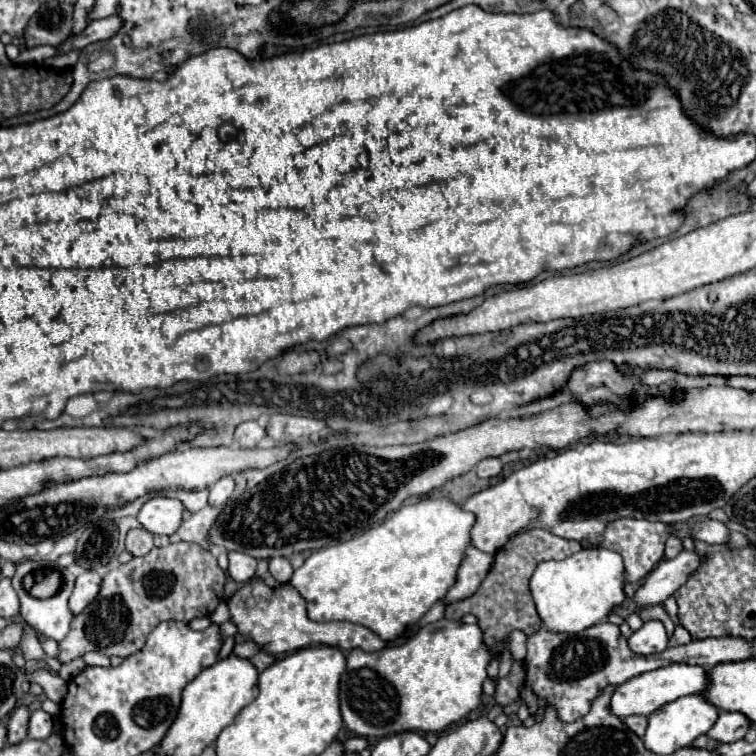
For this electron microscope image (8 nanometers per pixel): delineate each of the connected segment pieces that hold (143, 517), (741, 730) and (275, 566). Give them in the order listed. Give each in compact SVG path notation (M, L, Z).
M153 497L141 507L137 521L153 535L171 535L181 525L181 517L181 501L169 497Z
M721 711L717 723L707 731L707 737L719 743L733 743L743 739L749 729L749 719L743 713Z
M273 557L273 559L269 559L269 573L273 575L275 581L287 583L289 577L293 575L293 567L285 557Z

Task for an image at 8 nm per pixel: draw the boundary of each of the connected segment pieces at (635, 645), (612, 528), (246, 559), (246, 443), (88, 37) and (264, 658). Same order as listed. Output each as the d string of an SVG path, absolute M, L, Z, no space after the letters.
M659 621L645 623L639 631L629 637L629 649L635 655L653 655L665 651L669 639L665 635L665 627Z
M617 519L605 527L603 539L597 547L605 547L619 553L625 563L625 583L637 583L663 559L665 541L669 535L671 535L669 523L661 523L661 521L653 523L645 519Z
M239 551L229 553L229 569L227 571L229 571L233 581L247 583L255 575L255 569L257 569L257 559L255 557L239 553Z
M243 421L235 429L235 443L239 447L257 447L265 437L265 429L257 421Z
M107 17L107 19L99 19L99 21L89 21L87 29L73 37L73 49L83 49L93 41L101 41L101 39L109 39L111 35L115 35L121 27L121 19L119 17Z
M259 651L259 653L257 653L255 657L251 657L249 661L251 661L251 663L253 663L253 665L259 669L259 671L263 671L265 667L269 667L269 665L275 661L275 657L273 657L273 655L269 655L269 653Z

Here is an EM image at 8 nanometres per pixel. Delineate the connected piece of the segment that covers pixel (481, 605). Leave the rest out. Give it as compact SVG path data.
M527 529L515 537L511 537L497 553L495 561L479 585L479 589L457 603L447 605L445 617L463 617L467 613L477 617L477 625L483 631L483 641L491 653L503 653L505 639L515 631L523 631L525 635L533 635L543 623L535 611L535 603L529 593L529 579L539 563L549 559L565 559L569 557L569 541L557 537L545 529Z

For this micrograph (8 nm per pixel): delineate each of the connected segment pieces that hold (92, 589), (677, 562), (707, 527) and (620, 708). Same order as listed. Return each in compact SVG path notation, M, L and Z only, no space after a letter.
M85 571L83 575L77 577L73 595L69 597L69 609L73 615L79 615L95 599L95 595L99 593L99 585L101 575L95 571Z
M681 551L675 559L661 561L635 591L633 601L637 603L637 611L665 603L665 599L671 597L697 567L699 557L693 551Z
M713 519L697 521L689 531L693 539L701 539L705 543L727 543L729 533L731 531L723 521L713 521Z
M671 663L667 667L641 673L637 677L629 679L627 683L615 687L615 691L611 695L609 711L613 715L621 717L621 719L625 719L629 715L651 715L661 705L665 705L669 701L675 701L677 697L683 697L683 695L701 693L705 687L707 687L707 673L705 673L703 667L699 667L699 665L685 665L685 663Z

